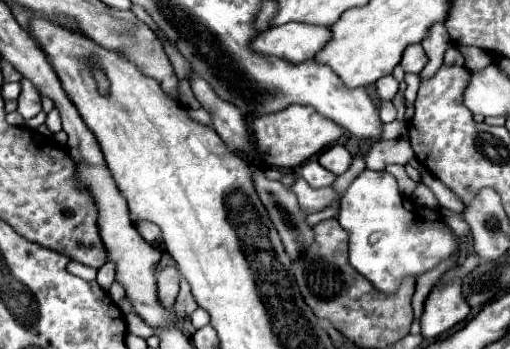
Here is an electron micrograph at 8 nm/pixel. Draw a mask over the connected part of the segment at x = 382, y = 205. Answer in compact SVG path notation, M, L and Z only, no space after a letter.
M361 171L341 197L337 219L349 231L351 265L383 293L393 293L401 279L433 269L439 261L453 257L457 249L455 235L443 217L403 197L395 177L387 171Z

